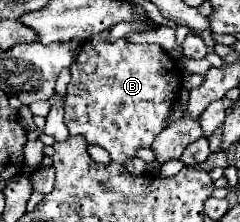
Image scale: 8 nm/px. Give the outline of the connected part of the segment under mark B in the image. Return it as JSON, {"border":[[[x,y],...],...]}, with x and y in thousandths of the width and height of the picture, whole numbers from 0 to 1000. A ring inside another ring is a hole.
{"border":[[[450,135],[425,162],[383,162],[333,216],[333,252],[292,297],[300,360],[283,378],[283,423],[267,450],[267,532],[292,613],[350,613],[367,649],[408,649],[442,667],[475,730],[533,730],[567,712],[575,667],[625,667],[642,613],[692,577],[733,441],[758,396],[758,324],[733,270],[675,225],[658,198],[550,198],[525,171],[450,189]]]}

